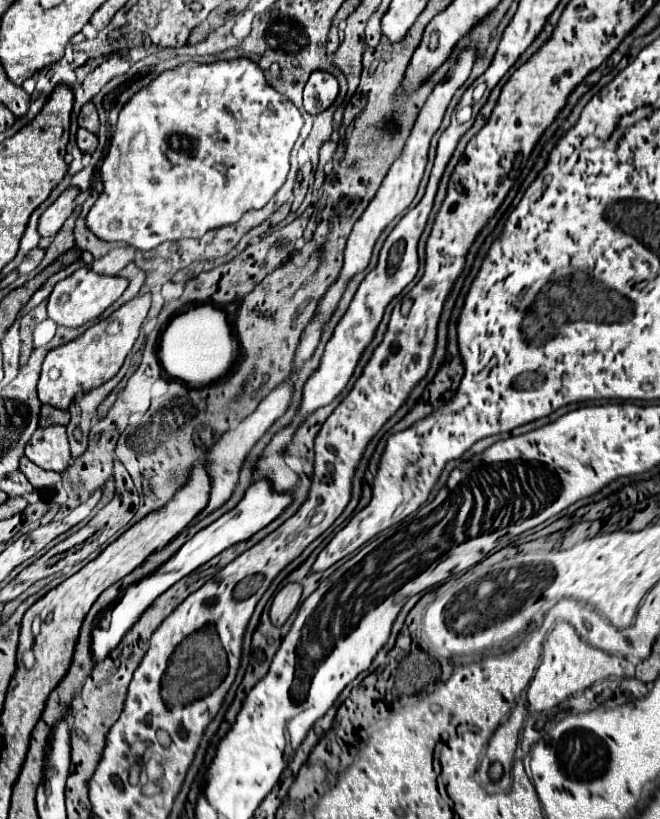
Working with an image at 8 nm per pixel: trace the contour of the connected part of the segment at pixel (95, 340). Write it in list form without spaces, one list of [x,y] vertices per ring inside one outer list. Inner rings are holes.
[[[150,294],[138,296],[138,298],[122,304],[108,318],[104,318],[98,324],[94,324],[92,328],[88,328],[76,340],[50,350],[48,356],[44,358],[42,374],[38,380],[40,402],[50,404],[54,408],[68,410],[70,402],[74,400],[74,396],[78,392],[90,392],[92,388],[98,388],[100,384],[104,384],[106,380],[116,376],[116,372],[124,364],[124,358],[130,354],[130,350],[138,338],[140,324],[144,322],[148,310],[150,310]],[[112,322],[118,322],[116,330],[110,330]]]

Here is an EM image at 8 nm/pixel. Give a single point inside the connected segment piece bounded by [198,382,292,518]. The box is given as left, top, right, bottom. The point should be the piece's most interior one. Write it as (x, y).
(224, 460)

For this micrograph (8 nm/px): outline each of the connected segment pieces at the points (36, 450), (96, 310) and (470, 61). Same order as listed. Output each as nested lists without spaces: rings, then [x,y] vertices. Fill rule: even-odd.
[[[66,426],[38,428],[26,446],[26,456],[44,470],[64,472],[70,466],[72,458],[66,438]]]
[[[88,266],[76,270],[72,276],[60,280],[50,298],[48,298],[48,318],[52,318],[60,326],[70,326],[78,328],[94,318],[98,318],[112,302],[116,302],[122,292],[128,288],[128,280],[122,276],[106,276],[106,274],[96,274]]]
[[[466,48],[466,50],[462,50],[462,52],[458,54],[458,60],[456,60],[454,68],[446,74],[444,82],[442,82],[442,84],[436,84],[434,90],[430,92],[430,96],[428,96],[424,108],[420,110],[418,120],[416,120],[416,124],[414,124],[414,128],[412,128],[412,132],[410,132],[410,136],[408,136],[408,140],[406,140],[406,144],[404,144],[402,154],[394,160],[392,168],[388,170],[388,174],[386,174],[386,178],[384,178],[384,182],[382,182],[382,186],[380,186],[380,190],[376,192],[374,200],[368,204],[366,212],[360,216],[360,220],[358,220],[358,222],[354,224],[354,228],[352,228],[352,234],[350,234],[348,244],[346,244],[346,250],[344,250],[344,268],[342,268],[342,274],[340,274],[338,282],[332,284],[332,288],[326,292],[324,300],[320,302],[316,320],[306,328],[306,332],[304,332],[304,336],[302,336],[300,348],[298,348],[298,352],[296,352],[296,366],[300,366],[302,362],[306,362],[306,360],[312,356],[312,352],[314,352],[314,348],[318,346],[318,340],[320,340],[322,324],[324,324],[324,322],[330,318],[330,314],[334,312],[334,308],[336,308],[336,304],[338,304],[342,292],[344,292],[346,282],[348,282],[354,274],[362,272],[362,270],[368,266],[372,248],[374,248],[378,236],[382,234],[382,230],[384,230],[398,214],[402,214],[402,212],[412,204],[412,200],[414,200],[414,196],[416,196],[416,190],[418,190],[418,184],[420,184],[420,180],[422,180],[424,168],[426,168],[430,140],[432,140],[434,132],[440,128],[442,118],[444,118],[444,112],[446,112],[446,108],[448,108],[448,104],[450,104],[454,92],[468,80],[470,72],[472,72],[472,66],[476,64],[476,56],[478,56],[478,50],[476,50],[476,48]]]

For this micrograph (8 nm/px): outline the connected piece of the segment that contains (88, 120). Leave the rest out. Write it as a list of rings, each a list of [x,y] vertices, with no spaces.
[[[92,102],[84,104],[80,114],[78,114],[78,124],[90,132],[98,132],[100,128],[100,120],[98,120],[98,114],[96,114],[96,108]]]

